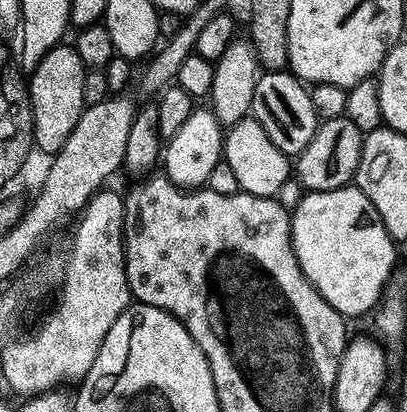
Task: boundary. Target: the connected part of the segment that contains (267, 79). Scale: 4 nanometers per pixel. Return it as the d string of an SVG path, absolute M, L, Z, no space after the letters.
M288 69L258 74L251 115L263 125L263 133L267 133L277 148L290 157L301 155L303 149L311 145L311 137L315 137L319 126L310 88Z

